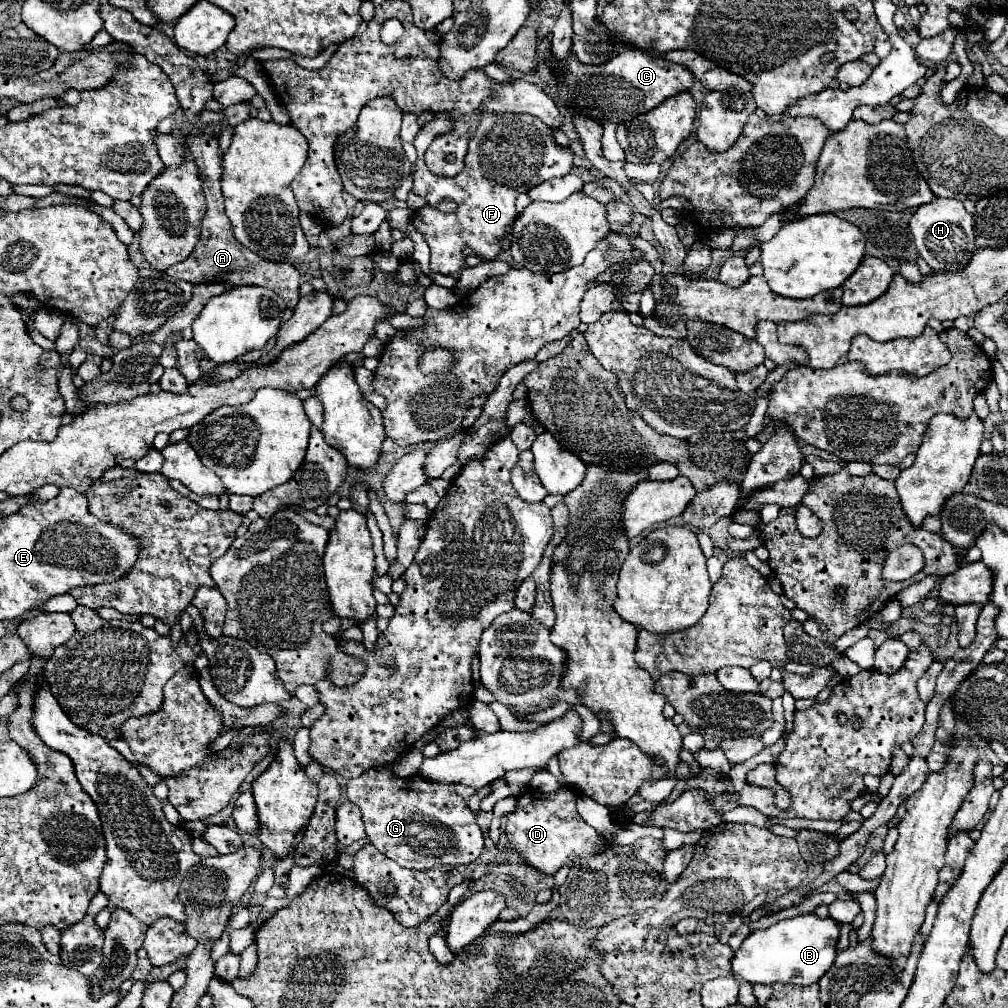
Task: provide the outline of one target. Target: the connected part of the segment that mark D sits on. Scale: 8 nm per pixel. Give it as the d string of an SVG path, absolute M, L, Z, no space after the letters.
M558 788L552 794L526 790L518 796L516 810L504 816L504 832L508 846L516 850L528 866L544 874L556 874L568 862L582 864L612 848L604 836L580 818L576 810L576 794L568 788Z

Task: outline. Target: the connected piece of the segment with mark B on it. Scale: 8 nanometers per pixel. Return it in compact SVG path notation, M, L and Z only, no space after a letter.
M802 914L780 920L766 930L754 930L746 936L742 946L732 958L732 974L750 984L776 984L790 982L808 986L818 982L836 958L840 926L834 918L818 918L816 914Z

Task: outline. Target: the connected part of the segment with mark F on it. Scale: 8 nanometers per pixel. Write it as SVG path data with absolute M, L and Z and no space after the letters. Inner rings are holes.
M436 114L436 118L418 132L414 146L418 152L416 172L414 172L414 192L424 196L428 206L414 212L414 228L424 236L430 246L430 270L446 276L458 276L464 268L464 248L472 248L484 260L494 260L502 254L502 240L508 236L518 212L516 212L516 196L520 192L528 192L526 184L504 184L504 182L534 182L540 184L544 180L552 180L558 176L566 176L572 172L574 154L570 148L560 146L552 130L542 124L536 116L530 114L486 114L478 126L478 132L468 144L466 166L454 178L434 176L424 162L424 152L430 142L442 134L442 120L448 120L444 114ZM442 198L452 198L458 202L458 210L444 214L436 208Z

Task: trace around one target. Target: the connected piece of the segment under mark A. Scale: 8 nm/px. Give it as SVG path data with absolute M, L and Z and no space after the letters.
M200 134L188 136L188 144L190 150L194 152L194 160L200 166L200 176L202 176L202 190L206 196L206 216L202 222L202 232L198 236L196 248L194 252L180 264L176 264L174 268L168 268L166 274L178 280L186 280L186 282L220 282L220 284L230 284L230 286L242 286L242 284L254 284L254 286L264 286L268 290L274 290L284 302L286 306L292 310L296 308L300 294L300 272L296 266L288 264L288 262L266 262L264 258L258 258L258 254L254 254L252 250L246 250L242 244L236 242L232 230L230 230L230 220L226 218L224 212L224 198L222 198L222 190L220 190L220 176L222 176L222 160L220 160L220 152L218 152L218 142Z

